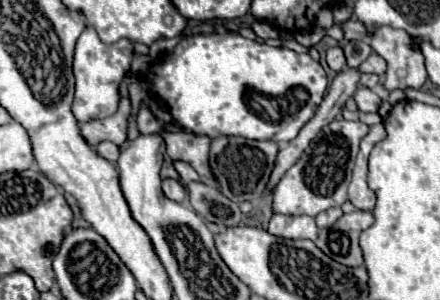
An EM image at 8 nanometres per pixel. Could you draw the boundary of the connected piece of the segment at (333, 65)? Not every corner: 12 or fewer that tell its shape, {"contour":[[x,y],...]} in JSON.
{"contour":[[330,47],[326,61],[330,69],[342,71],[346,67],[342,47]]}

